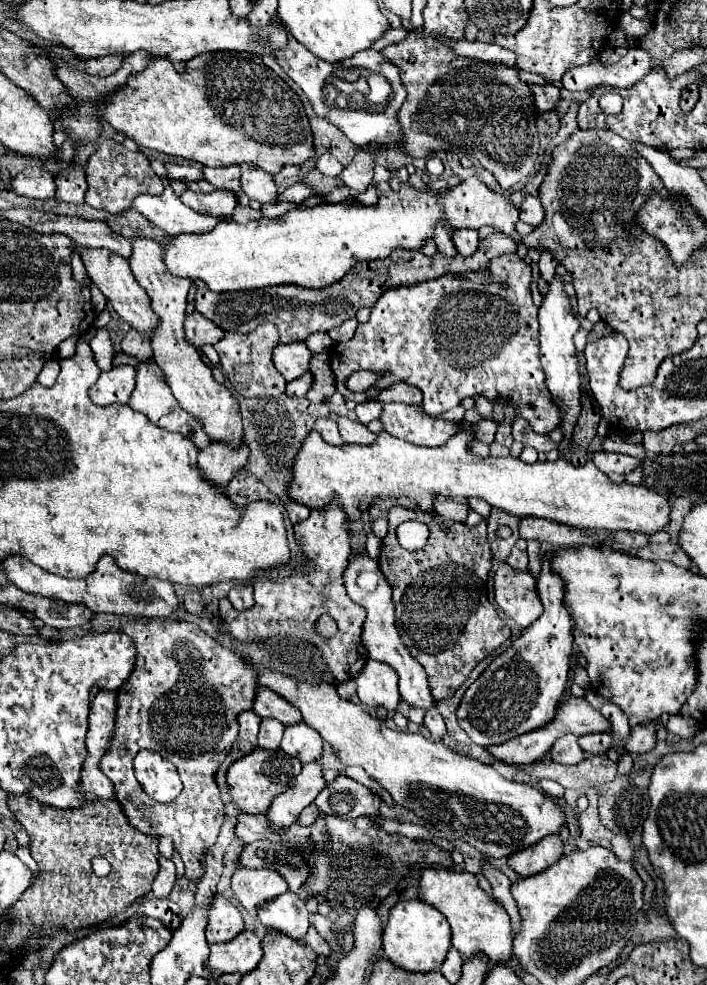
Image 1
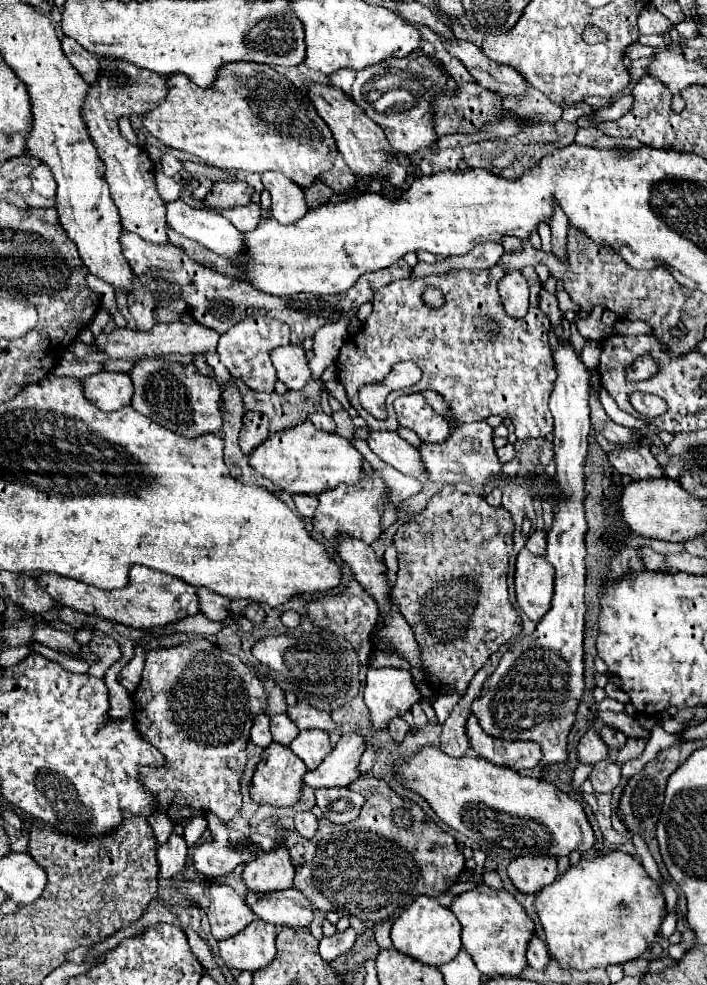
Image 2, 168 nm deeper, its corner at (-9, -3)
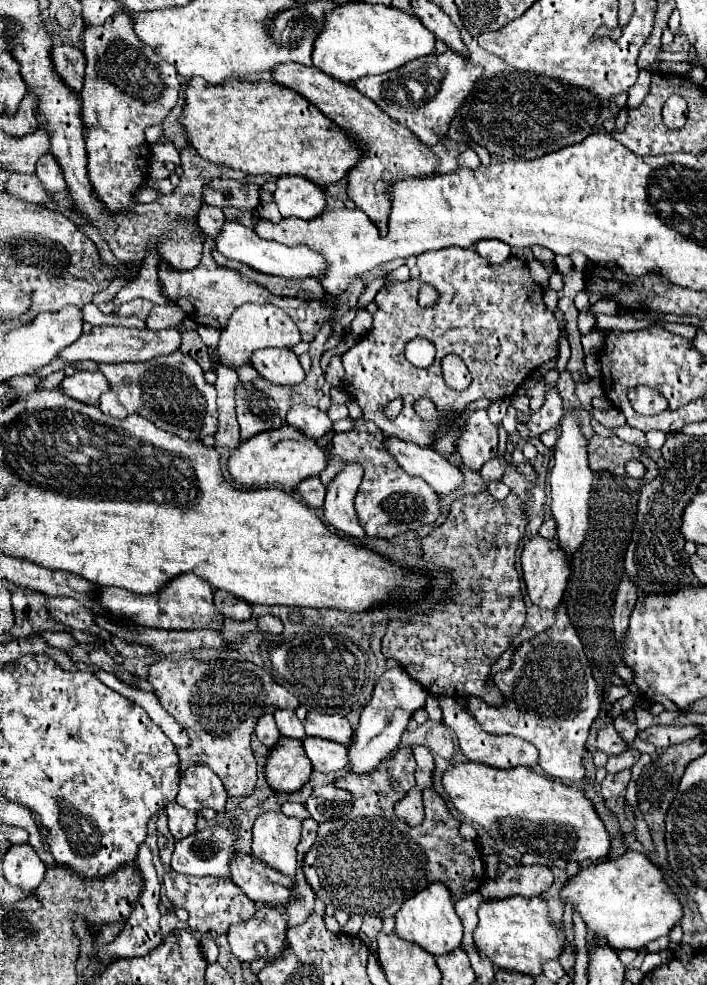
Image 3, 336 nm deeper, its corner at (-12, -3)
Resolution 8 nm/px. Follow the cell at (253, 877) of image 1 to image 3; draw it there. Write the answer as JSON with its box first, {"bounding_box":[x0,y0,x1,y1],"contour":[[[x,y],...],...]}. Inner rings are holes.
{"bounding_box":[253,812,301,878],"contour":[[[263,812],[253,824],[253,856],[293,878],[295,846],[301,840],[301,820],[283,812]]]}

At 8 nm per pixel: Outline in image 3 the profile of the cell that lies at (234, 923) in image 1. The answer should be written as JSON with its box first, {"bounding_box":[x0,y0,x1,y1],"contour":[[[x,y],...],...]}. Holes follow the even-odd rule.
{"bounding_box":[163,870,255,934],"contour":[[[170,870],[163,878],[167,898],[173,908],[185,908],[189,912],[189,928],[197,932],[215,932],[215,934],[227,934],[231,924],[249,920],[255,914],[255,902],[249,900],[249,896],[233,884],[229,878],[215,878],[215,876],[185,876],[174,870]]]}

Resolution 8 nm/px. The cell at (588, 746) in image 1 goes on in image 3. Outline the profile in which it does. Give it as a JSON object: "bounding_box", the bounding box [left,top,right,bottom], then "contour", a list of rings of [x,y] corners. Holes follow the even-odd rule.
{"bounding_box":[613,710,637,744],"contour":[[[625,710],[623,714],[619,714],[615,720],[613,720],[617,732],[627,740],[627,744],[633,744],[633,740],[637,738],[637,722],[635,722],[635,710]]]}

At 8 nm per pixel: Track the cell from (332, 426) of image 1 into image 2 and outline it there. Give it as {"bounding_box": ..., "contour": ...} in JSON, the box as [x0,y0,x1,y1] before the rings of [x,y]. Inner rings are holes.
{"bounding_box":[310,412,336,432],"contour":[[[314,412],[314,416],[310,416],[310,422],[316,426],[316,428],[320,428],[320,430],[324,430],[324,432],[336,432],[336,422],[332,420],[332,416],[328,416],[328,414],[324,414],[324,412]]]}

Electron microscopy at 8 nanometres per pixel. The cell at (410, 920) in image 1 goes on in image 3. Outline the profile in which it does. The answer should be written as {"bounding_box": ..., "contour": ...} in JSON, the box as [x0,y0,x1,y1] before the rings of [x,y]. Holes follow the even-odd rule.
{"bounding_box":[395,882,463,956],"contour":[[[433,882],[421,892],[417,892],[413,898],[405,900],[405,904],[395,914],[395,932],[403,940],[415,942],[423,950],[429,950],[433,956],[459,948],[463,938],[463,924],[461,918],[455,914],[455,902],[449,888],[445,884]]]}

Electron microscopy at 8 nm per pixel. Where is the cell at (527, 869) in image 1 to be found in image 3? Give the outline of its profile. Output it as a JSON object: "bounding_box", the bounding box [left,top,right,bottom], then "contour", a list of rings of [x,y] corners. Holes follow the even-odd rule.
{"bounding_box":[479,866,553,900],"contour":[[[517,866],[509,868],[495,880],[487,880],[479,894],[483,900],[503,900],[509,896],[541,896],[553,884],[553,874],[547,866]]]}

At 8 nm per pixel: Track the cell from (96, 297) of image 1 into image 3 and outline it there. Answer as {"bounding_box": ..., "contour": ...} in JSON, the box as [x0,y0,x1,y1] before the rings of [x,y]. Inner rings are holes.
{"bounding_box":[59,326,181,364],"contour":[[[95,326],[89,334],[81,334],[71,346],[59,352],[59,358],[65,362],[79,362],[79,360],[93,360],[97,364],[109,362],[149,362],[155,356],[175,352],[181,346],[181,332],[177,328],[167,328],[159,332],[151,330],[137,330],[137,328],[123,328],[123,326]]]}

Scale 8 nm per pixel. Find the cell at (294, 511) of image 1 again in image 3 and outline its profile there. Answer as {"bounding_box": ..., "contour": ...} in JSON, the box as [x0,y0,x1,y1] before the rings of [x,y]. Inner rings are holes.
{"bounding_box":[297,476,325,508],"contour":[[[309,476],[297,484],[297,492],[303,498],[303,502],[311,508],[321,508],[325,498],[325,486],[319,476]]]}

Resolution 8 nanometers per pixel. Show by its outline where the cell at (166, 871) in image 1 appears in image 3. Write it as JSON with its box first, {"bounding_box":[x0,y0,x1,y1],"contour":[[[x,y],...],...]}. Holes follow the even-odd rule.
{"bounding_box":[165,802,197,840],"contour":[[[177,802],[167,804],[165,808],[167,816],[169,816],[169,830],[173,834],[175,840],[181,840],[185,836],[189,836],[193,830],[197,830],[197,812],[191,812],[183,806],[179,806]]]}

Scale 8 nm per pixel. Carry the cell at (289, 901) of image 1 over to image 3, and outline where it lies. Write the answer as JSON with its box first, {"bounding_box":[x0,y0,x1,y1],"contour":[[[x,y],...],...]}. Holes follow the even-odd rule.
{"bounding_box":[229,852,293,906],"contour":[[[235,852],[229,858],[229,872],[231,880],[255,902],[285,906],[285,900],[293,896],[293,878],[257,860],[251,852]]]}

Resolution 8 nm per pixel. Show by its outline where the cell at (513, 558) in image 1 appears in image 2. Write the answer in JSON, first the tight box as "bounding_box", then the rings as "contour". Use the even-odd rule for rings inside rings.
{"bounding_box":[526,530,546,556],"contour":[[[544,530],[534,532],[534,534],[528,538],[526,548],[528,548],[532,554],[536,554],[536,556],[544,556],[544,552],[546,552],[546,534],[544,534]]]}

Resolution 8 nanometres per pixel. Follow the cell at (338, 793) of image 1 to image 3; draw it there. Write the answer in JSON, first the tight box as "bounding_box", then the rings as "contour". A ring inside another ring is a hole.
{"bounding_box":[305,784,351,824],"contour":[[[331,784],[313,788],[313,794],[305,802],[311,818],[317,824],[343,818],[351,810],[351,796],[347,790],[335,788]]]}

